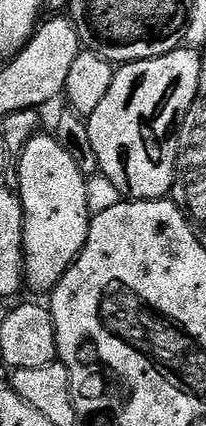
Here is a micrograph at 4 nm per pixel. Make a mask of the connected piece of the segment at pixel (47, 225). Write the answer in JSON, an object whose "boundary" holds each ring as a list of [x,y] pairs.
{"boundary":[[[40,132],[29,140],[23,154],[17,159],[19,166],[19,203],[23,205],[23,272],[28,287],[50,292],[65,276],[65,272],[75,263],[83,250],[87,233],[91,227],[93,209],[87,199],[89,178],[81,172],[73,157],[59,143],[56,135]]]}

